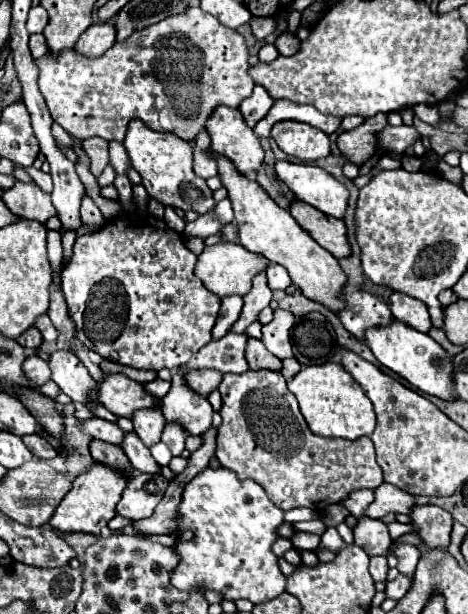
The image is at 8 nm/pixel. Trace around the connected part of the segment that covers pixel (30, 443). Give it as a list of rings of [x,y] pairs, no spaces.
[[[38,433],[24,435],[22,441],[24,441],[24,445],[26,445],[36,457],[40,457],[40,459],[52,459],[52,457],[58,455],[58,451],[54,451],[52,445],[50,445],[42,435],[38,435]]]

